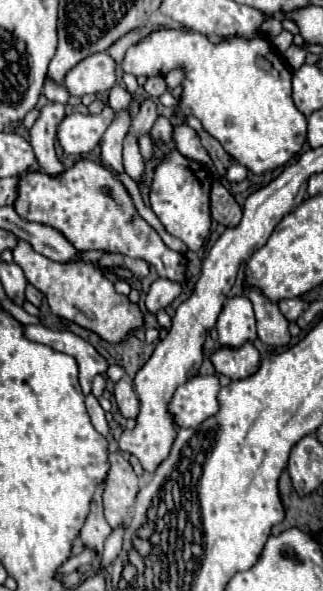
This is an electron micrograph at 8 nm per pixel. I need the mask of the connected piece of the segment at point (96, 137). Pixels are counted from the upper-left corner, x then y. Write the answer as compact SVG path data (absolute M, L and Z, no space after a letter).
M109 106L103 108L101 114L71 114L65 116L65 120L59 124L57 134L63 150L67 154L87 154L101 142L101 136L105 134L107 126L113 120L113 110Z

